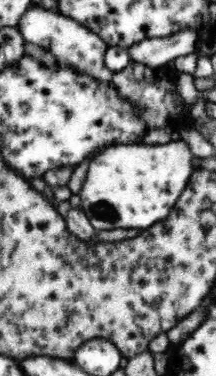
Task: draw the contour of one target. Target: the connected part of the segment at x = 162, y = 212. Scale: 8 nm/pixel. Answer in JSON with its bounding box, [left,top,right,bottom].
[79,137,192,230]

